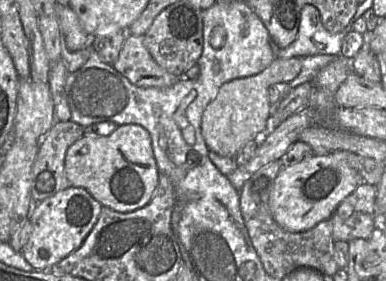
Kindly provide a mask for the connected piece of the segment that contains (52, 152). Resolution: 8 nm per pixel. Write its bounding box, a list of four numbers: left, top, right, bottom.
[30,120,84,203]

